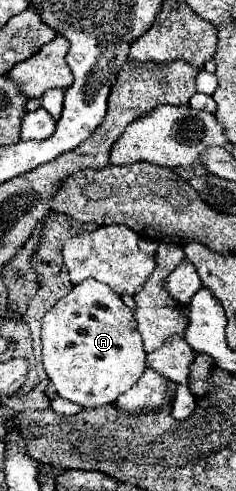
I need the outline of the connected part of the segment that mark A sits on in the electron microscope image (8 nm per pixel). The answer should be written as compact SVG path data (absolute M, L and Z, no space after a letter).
M95 279L75 285L49 309L43 317L41 347L43 365L57 395L83 409L115 403L121 393L139 381L145 369L143 339L133 313L111 287Z

